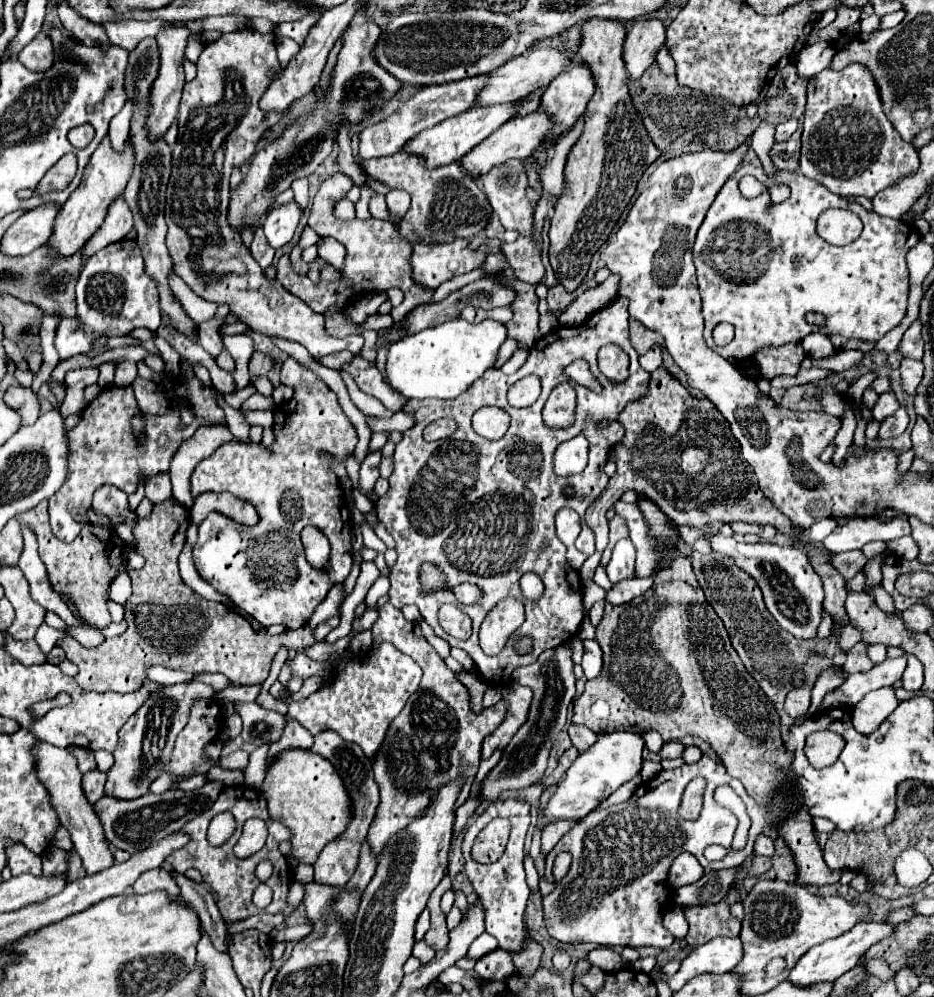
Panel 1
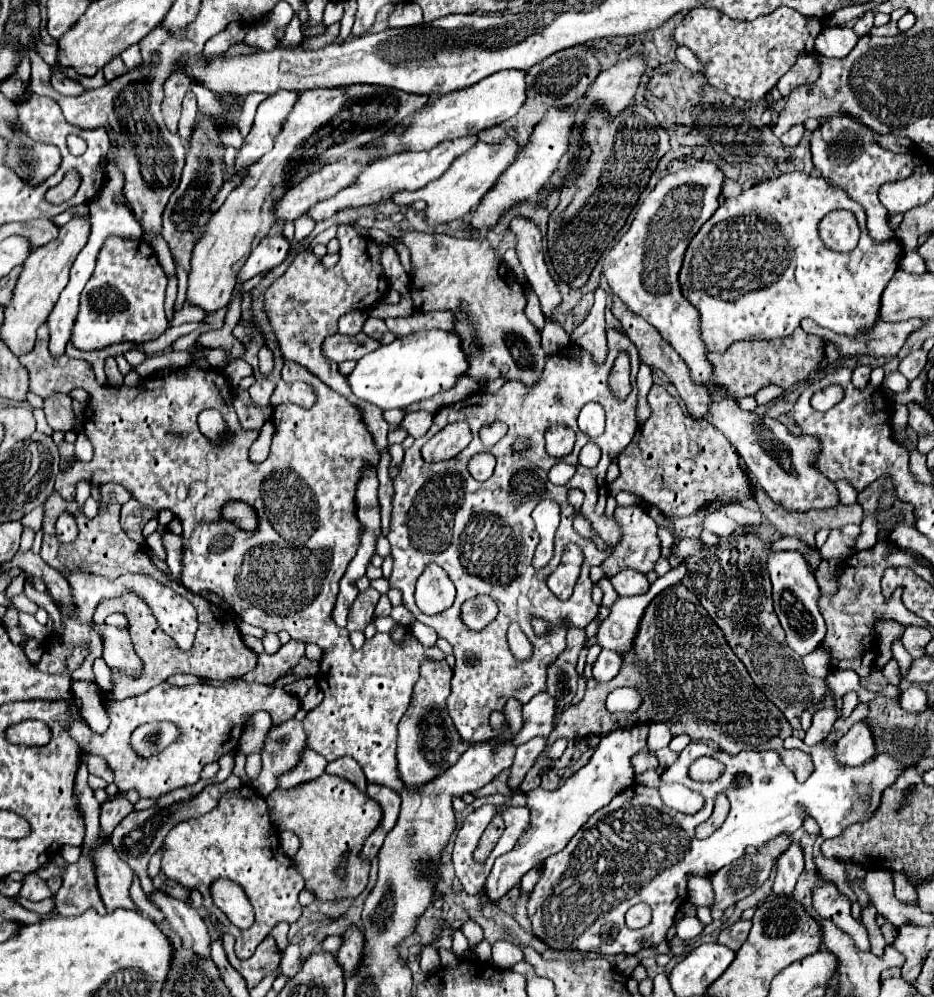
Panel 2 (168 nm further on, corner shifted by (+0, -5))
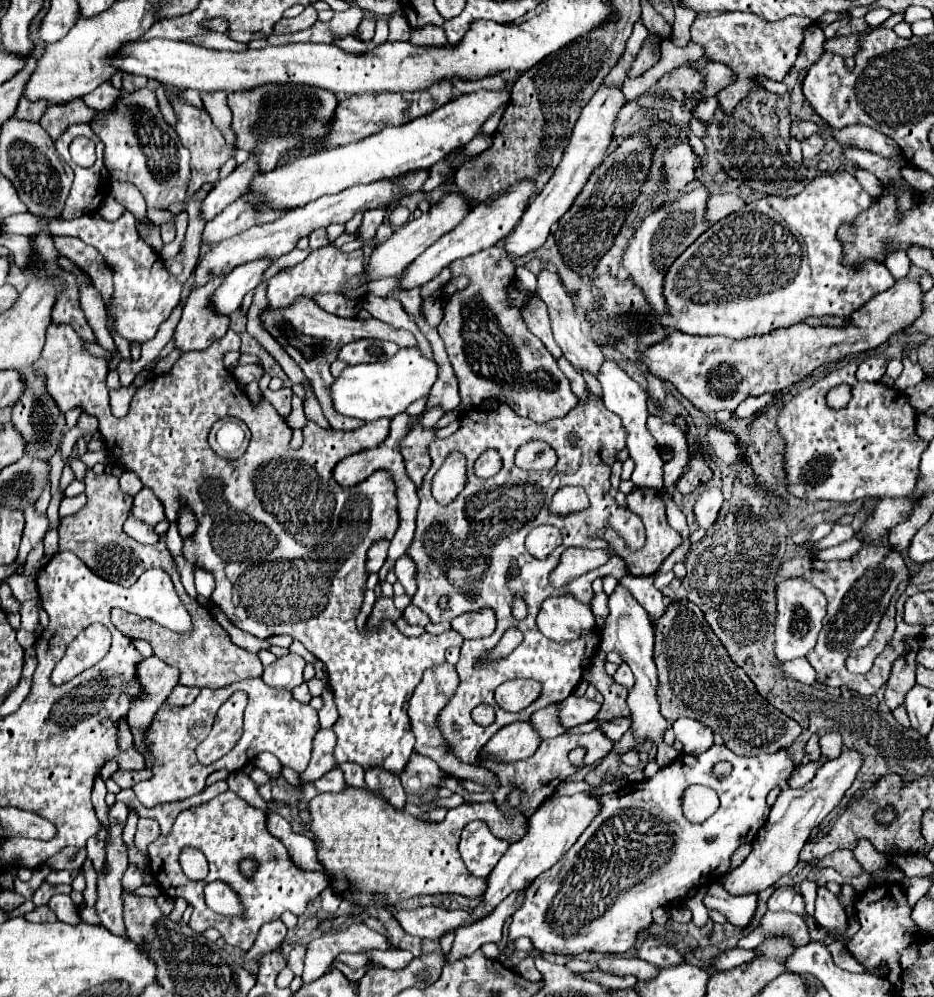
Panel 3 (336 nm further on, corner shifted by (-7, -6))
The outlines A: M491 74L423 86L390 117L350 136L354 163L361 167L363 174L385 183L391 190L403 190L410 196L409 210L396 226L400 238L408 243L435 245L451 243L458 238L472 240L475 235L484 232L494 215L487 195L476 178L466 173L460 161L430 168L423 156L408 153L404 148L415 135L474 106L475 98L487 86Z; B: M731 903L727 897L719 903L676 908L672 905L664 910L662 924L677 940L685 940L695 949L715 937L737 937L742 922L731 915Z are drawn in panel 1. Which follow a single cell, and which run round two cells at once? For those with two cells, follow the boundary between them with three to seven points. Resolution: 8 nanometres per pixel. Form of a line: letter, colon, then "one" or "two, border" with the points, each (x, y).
A: two, border (360, 133), (358, 153), (363, 158), (391, 154), (401, 147), (403, 148)
B: two, border (683, 908), (684, 919), (688, 927), (684, 938)

